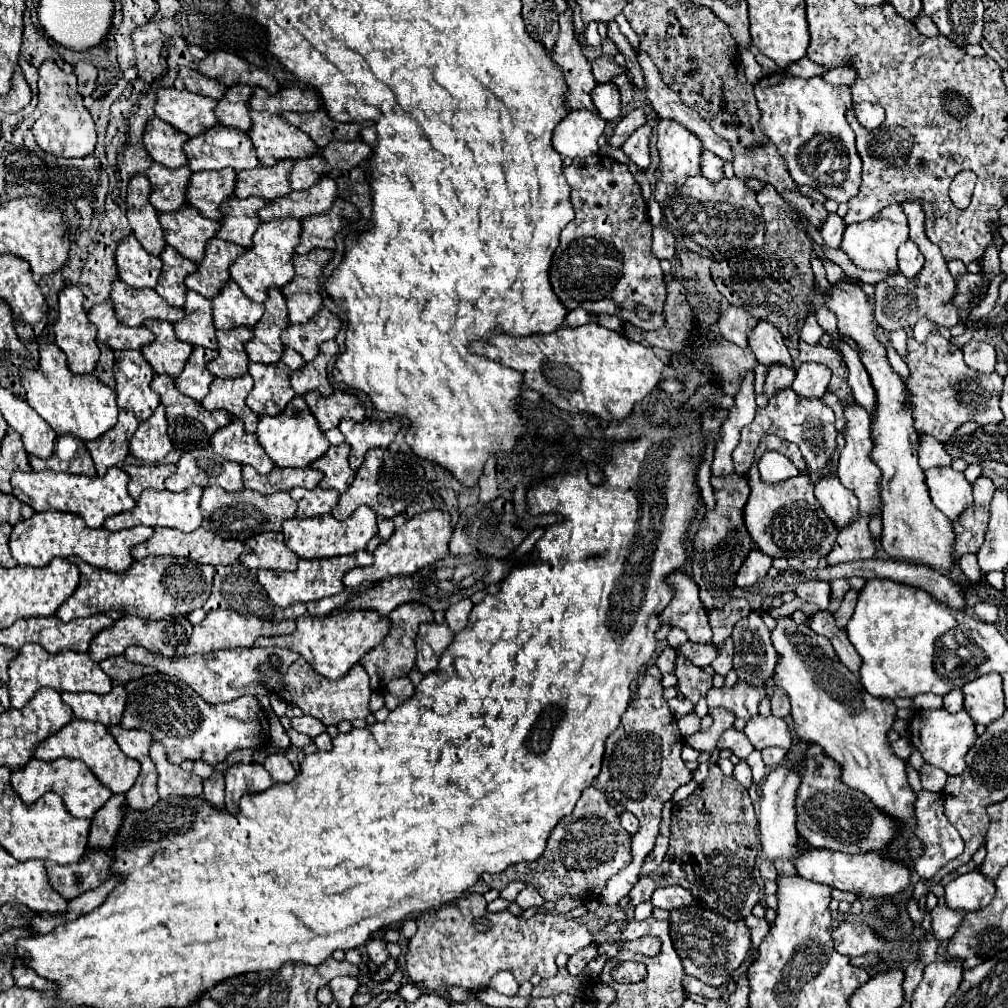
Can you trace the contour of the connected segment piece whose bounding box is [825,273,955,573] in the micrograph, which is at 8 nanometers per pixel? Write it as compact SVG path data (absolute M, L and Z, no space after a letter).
M841 275L837 283L831 283L829 295L825 295L825 307L837 317L837 333L845 339L851 339L857 345L863 367L867 369L873 389L877 395L877 405L871 419L871 441L873 451L871 459L881 469L879 493L883 501L883 533L881 545L893 557L901 561L921 561L933 567L935 571L949 573L955 567L951 557L953 551L953 525L951 521L931 503L923 469L917 463L917 437L913 429L913 417L905 403L905 383L893 371L887 359L887 347L877 339L877 321L873 317L873 305L859 287L857 277Z

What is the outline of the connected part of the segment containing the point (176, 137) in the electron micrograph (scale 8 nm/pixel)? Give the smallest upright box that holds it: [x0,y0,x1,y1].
[143,117,189,169]

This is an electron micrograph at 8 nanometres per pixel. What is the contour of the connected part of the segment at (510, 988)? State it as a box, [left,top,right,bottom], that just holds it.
[489,973,519,995]

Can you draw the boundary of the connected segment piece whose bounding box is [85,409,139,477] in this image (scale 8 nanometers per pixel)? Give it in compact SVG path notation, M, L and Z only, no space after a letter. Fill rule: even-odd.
M121 409L119 421L113 429L109 429L101 437L85 443L87 451L93 457L93 463L95 463L99 477L103 477L103 473L109 467L115 467L115 465L125 461L125 457L129 453L129 441L133 437L133 433L137 431L137 427L139 427L139 421L135 419L133 411Z

